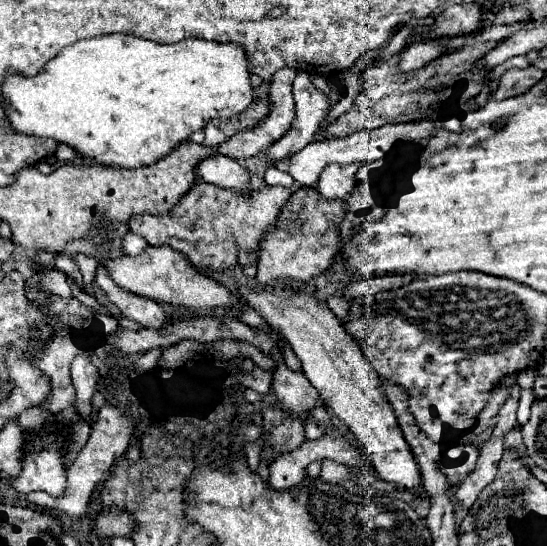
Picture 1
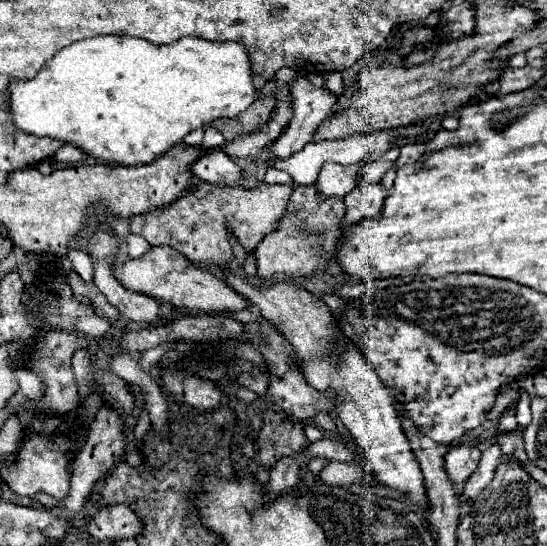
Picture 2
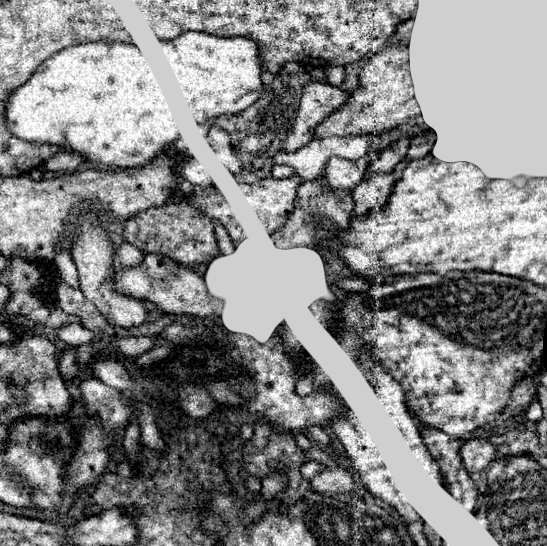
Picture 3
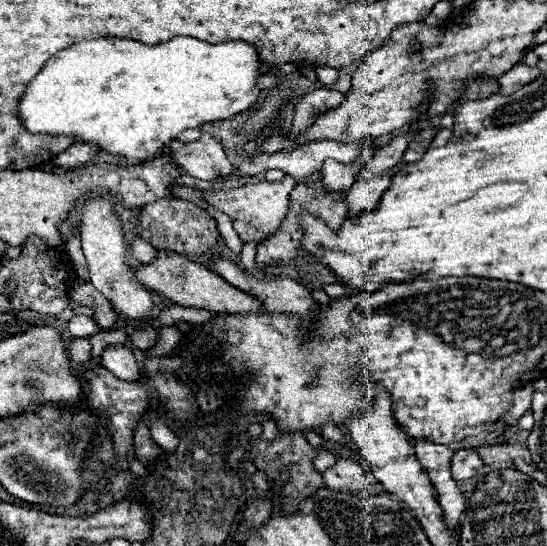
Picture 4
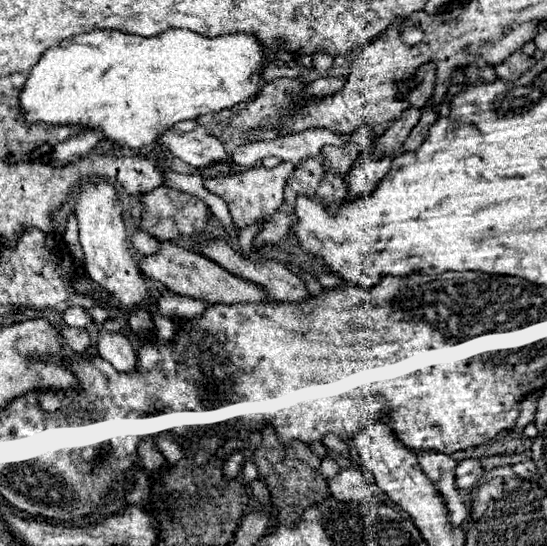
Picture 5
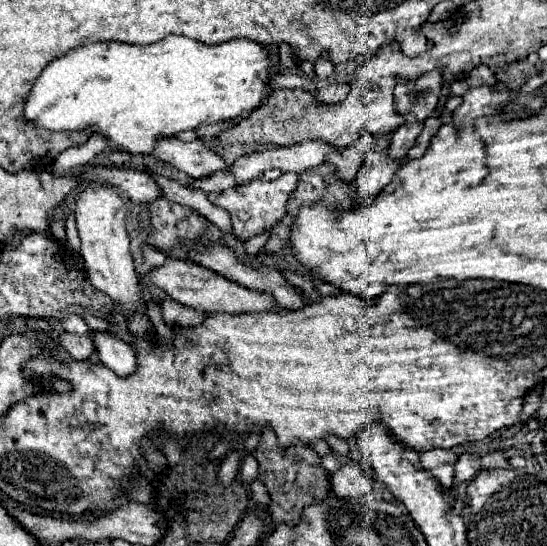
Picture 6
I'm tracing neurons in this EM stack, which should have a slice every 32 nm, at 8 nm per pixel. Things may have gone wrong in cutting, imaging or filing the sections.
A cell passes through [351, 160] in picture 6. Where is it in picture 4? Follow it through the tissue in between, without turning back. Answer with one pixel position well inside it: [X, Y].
[338, 177]

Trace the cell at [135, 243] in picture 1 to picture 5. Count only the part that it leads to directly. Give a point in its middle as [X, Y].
[147, 246]

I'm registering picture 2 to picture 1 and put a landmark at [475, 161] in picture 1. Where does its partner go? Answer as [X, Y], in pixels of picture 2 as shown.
[475, 161]

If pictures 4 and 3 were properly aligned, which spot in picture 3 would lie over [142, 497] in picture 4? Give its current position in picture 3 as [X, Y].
[132, 504]

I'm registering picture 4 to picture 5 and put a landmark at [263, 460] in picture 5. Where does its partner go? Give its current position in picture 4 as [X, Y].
[262, 455]

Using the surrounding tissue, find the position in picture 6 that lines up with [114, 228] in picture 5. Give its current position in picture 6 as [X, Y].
[116, 237]

